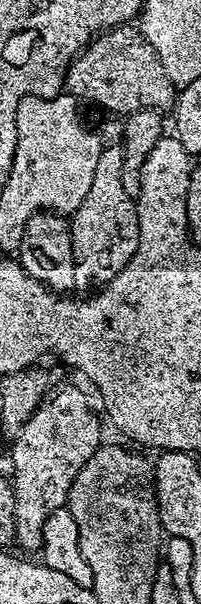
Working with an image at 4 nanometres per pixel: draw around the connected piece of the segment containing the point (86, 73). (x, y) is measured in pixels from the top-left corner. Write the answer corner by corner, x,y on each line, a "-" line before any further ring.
132,23
110,28
94,38
73,60
65,76
65,88
74,97
83,96
109,112
118,112
121,118
139,110
161,112
172,109
178,94
159,54
144,37
140,27

